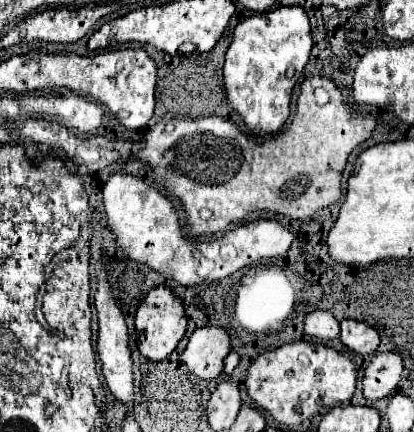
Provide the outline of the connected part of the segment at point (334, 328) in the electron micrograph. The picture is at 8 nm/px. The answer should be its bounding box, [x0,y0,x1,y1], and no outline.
[304,311,340,341]

